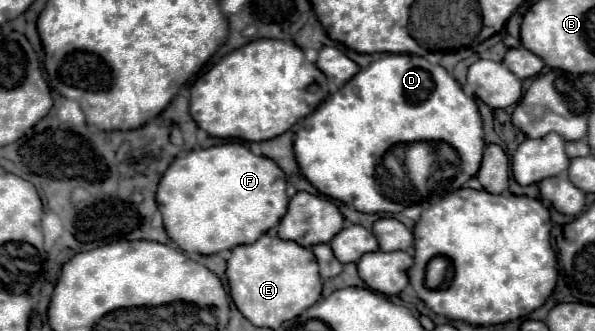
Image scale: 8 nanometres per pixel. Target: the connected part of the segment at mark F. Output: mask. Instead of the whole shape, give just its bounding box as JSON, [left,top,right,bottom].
[157,144,289,254]

